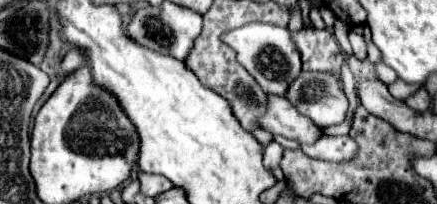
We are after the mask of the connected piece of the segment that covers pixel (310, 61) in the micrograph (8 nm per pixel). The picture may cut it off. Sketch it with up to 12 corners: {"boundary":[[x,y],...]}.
{"boundary":[[327,29],[291,39],[305,71],[339,73],[343,55]]}

